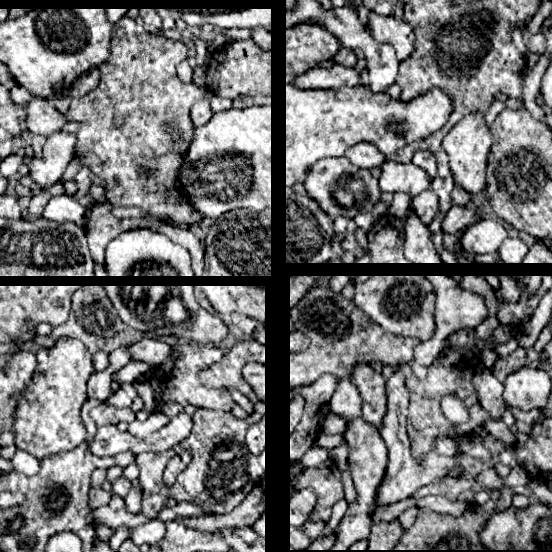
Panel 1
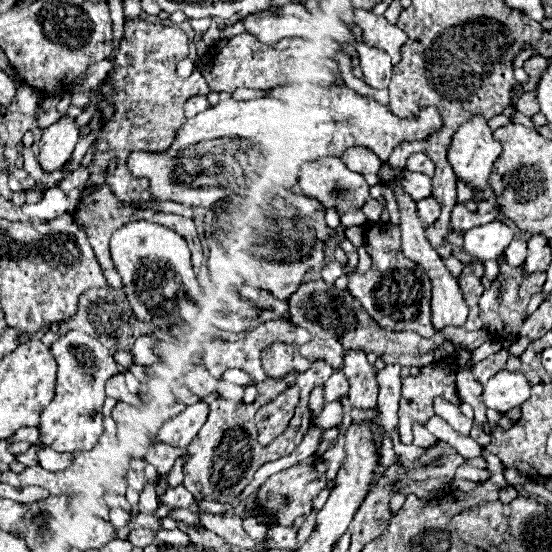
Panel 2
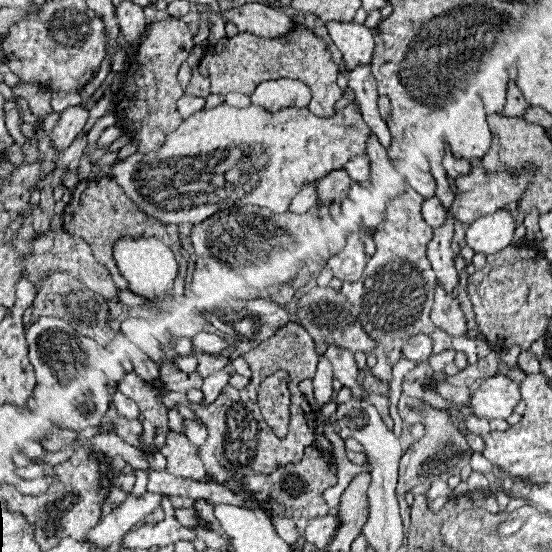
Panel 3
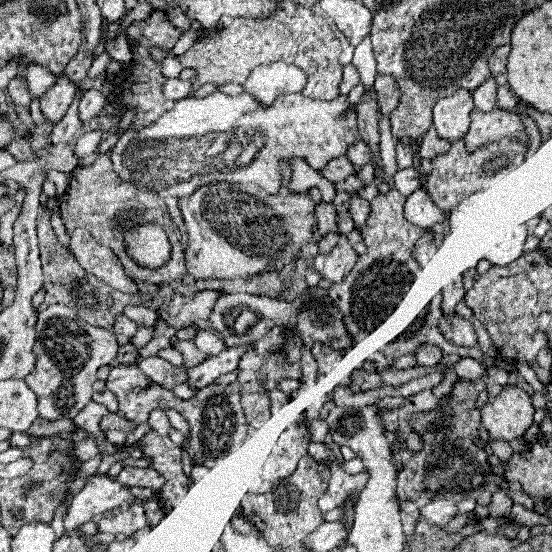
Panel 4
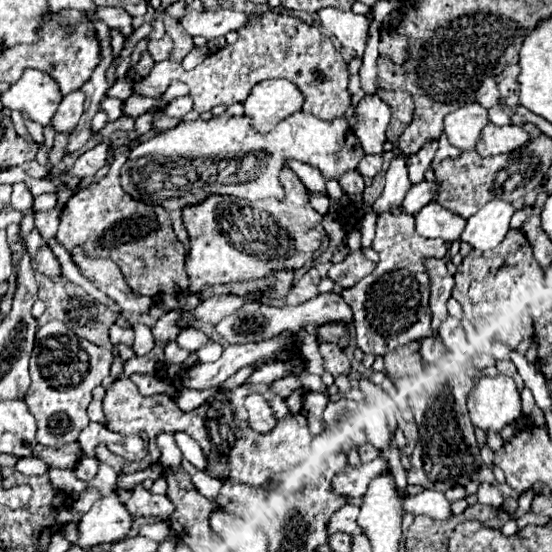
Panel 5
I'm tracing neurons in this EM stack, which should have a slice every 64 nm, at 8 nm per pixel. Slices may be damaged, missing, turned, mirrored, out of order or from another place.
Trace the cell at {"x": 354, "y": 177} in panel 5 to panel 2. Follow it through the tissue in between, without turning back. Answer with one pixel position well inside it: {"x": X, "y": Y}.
{"x": 332, "y": 184}

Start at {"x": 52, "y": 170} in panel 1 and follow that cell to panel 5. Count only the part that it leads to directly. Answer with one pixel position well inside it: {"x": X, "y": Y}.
{"x": 70, "y": 113}

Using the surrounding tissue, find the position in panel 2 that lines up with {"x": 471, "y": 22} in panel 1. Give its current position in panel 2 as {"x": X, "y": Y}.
{"x": 468, "y": 40}

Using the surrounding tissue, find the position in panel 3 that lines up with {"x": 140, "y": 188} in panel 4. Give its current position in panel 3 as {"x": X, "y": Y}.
{"x": 144, "y": 209}

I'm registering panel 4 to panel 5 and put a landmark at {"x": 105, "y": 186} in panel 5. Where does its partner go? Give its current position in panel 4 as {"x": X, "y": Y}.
{"x": 100, "y": 171}

